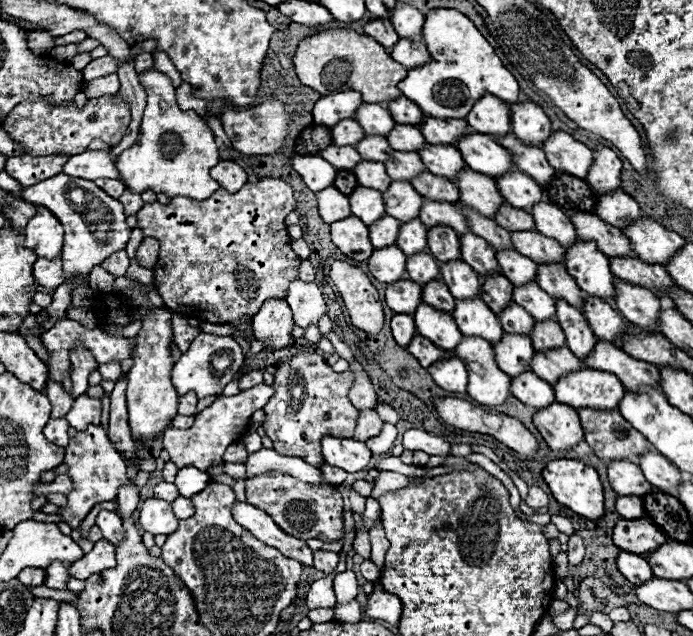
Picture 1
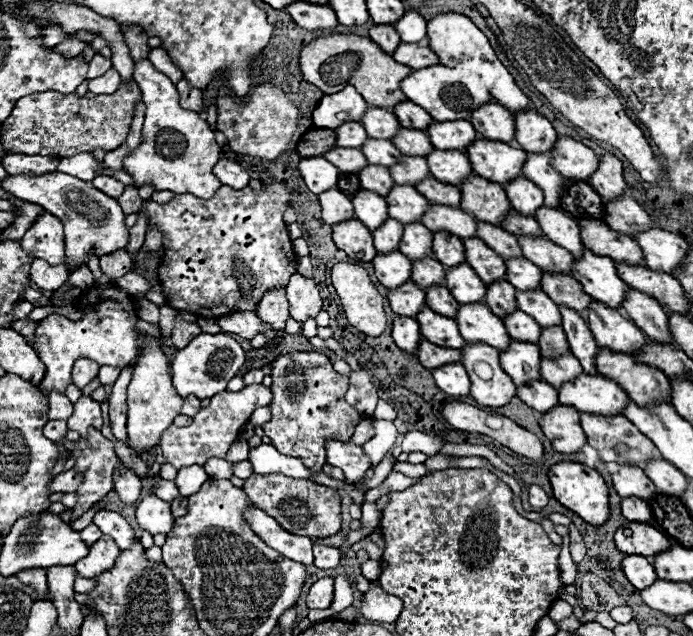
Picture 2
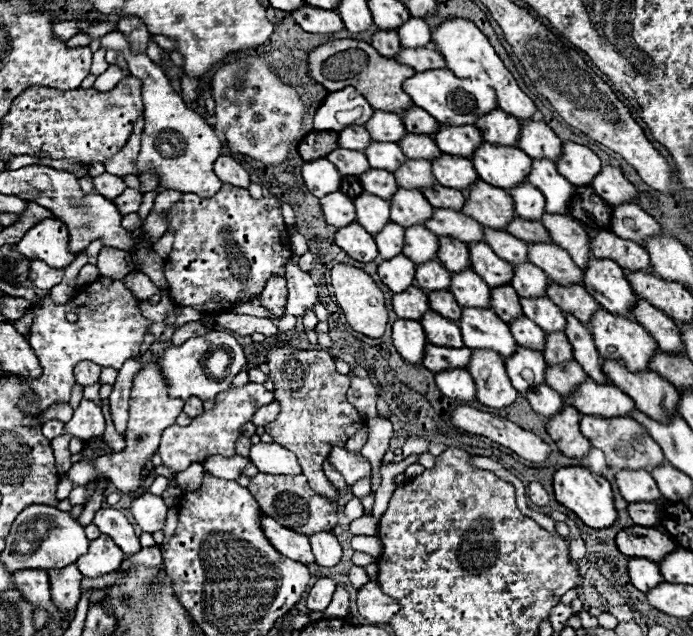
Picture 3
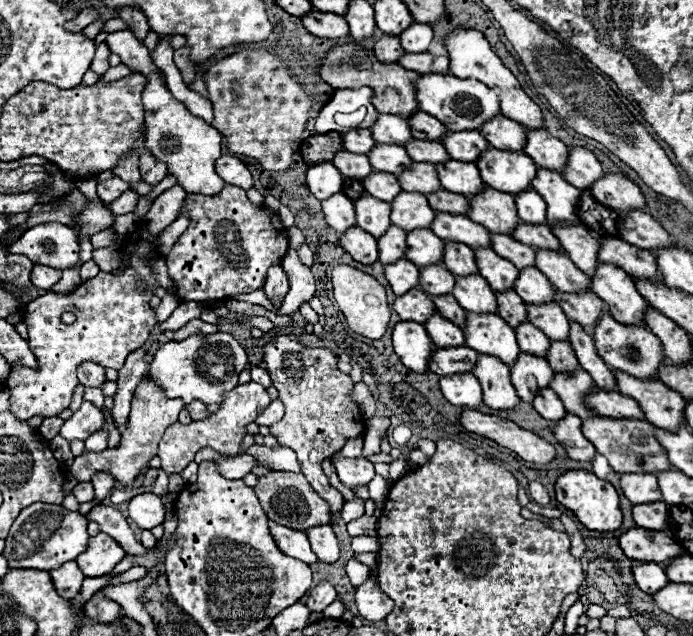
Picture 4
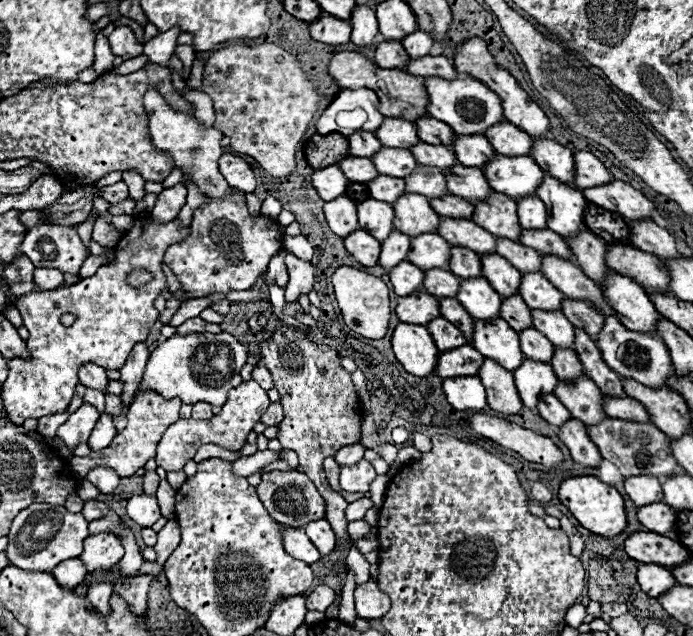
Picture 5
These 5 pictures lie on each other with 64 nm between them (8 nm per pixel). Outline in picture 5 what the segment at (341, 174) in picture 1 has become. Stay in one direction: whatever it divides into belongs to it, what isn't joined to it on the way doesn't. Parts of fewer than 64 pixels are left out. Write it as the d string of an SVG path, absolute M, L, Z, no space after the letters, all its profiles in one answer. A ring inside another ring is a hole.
M348 182L348 186L346 186L346 192L344 192L350 200L354 200L354 202L362 202L362 200L366 200L370 194L368 194L368 186L364 186L364 184L360 184L360 182Z

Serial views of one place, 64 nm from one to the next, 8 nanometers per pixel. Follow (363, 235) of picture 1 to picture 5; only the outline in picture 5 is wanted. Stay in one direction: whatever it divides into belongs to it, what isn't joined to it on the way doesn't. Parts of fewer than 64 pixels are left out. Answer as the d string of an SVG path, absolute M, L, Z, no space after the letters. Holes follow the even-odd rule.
M354 230L344 238L346 250L364 266L376 266L380 254L380 242L376 238L364 234L364 230Z

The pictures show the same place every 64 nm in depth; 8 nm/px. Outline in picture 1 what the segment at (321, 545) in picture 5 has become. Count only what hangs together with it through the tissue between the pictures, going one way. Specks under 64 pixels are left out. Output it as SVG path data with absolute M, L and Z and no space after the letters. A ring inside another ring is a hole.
M316 550L314 552L314 568L324 574L334 574L338 566L338 554L328 550Z

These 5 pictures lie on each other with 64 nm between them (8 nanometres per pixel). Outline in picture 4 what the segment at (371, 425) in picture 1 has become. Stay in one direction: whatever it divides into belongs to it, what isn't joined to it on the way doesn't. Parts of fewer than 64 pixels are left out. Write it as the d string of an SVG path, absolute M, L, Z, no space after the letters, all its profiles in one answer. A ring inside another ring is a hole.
M360 434L358 438L350 438L346 442L346 446L340 450L340 454L348 456L348 458L358 458L358 456L362 456L362 444L364 444L364 434Z

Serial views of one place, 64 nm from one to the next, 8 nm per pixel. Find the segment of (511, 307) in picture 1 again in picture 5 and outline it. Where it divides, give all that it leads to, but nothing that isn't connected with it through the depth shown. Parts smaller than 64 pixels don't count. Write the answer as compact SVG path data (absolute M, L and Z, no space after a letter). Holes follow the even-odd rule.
M526 328L520 332L520 346L526 358L532 360L540 360L540 362L550 362L554 346L552 342L548 342L548 338L544 338L544 334L540 334L538 330Z

